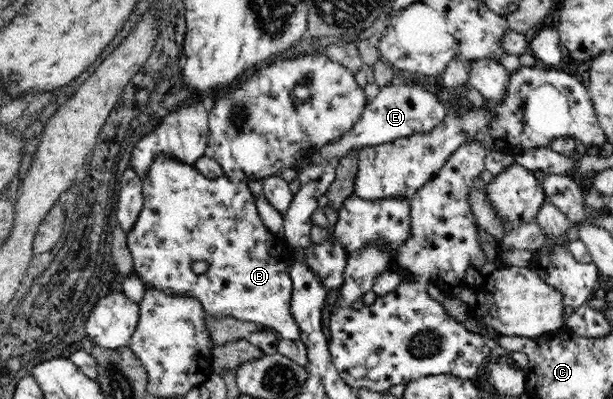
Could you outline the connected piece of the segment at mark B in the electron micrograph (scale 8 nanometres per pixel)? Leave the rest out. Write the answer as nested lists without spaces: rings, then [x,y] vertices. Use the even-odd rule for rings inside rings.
[[[158,156],[158,158],[154,158],[154,162],[152,162],[142,186],[144,205],[137,222],[127,234],[127,246],[132,254],[133,273],[142,280],[146,287],[152,287],[164,293],[172,293],[172,295],[192,296],[202,305],[203,311],[214,318],[228,318],[228,316],[231,316],[238,320],[261,324],[288,340],[300,339],[300,327],[296,324],[290,310],[292,290],[294,290],[294,284],[290,277],[292,252],[288,249],[284,236],[274,235],[264,225],[256,207],[255,197],[246,182],[234,181],[226,176],[212,180],[200,174],[193,165],[184,164],[171,156]],[[194,261],[208,263],[206,274],[195,274],[191,267]]]

